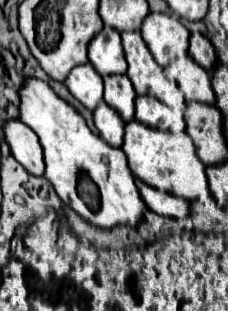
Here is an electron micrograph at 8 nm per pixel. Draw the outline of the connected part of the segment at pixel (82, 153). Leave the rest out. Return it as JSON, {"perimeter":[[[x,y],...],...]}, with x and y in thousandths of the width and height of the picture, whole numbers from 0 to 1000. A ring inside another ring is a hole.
{"perimeter":[[[123,254],[88,293],[88,318],[96,318],[88,389],[114,395],[167,434],[175,466],[193,479],[202,576],[228,588],[272,653],[325,672],[377,717],[439,736],[491,736],[518,723],[605,730],[632,711],[649,666],[605,621],[605,601],[588,588],[588,569],[570,563],[553,498],[535,492],[535,479],[482,473],[465,466],[456,447],[412,434],[386,415],[368,376],[342,357],[325,357],[325,344],[298,338],[281,318],[246,312],[246,299],[193,260]],[[360,563],[395,569],[430,595],[439,614],[430,685],[395,678],[342,633],[333,595]]]}

